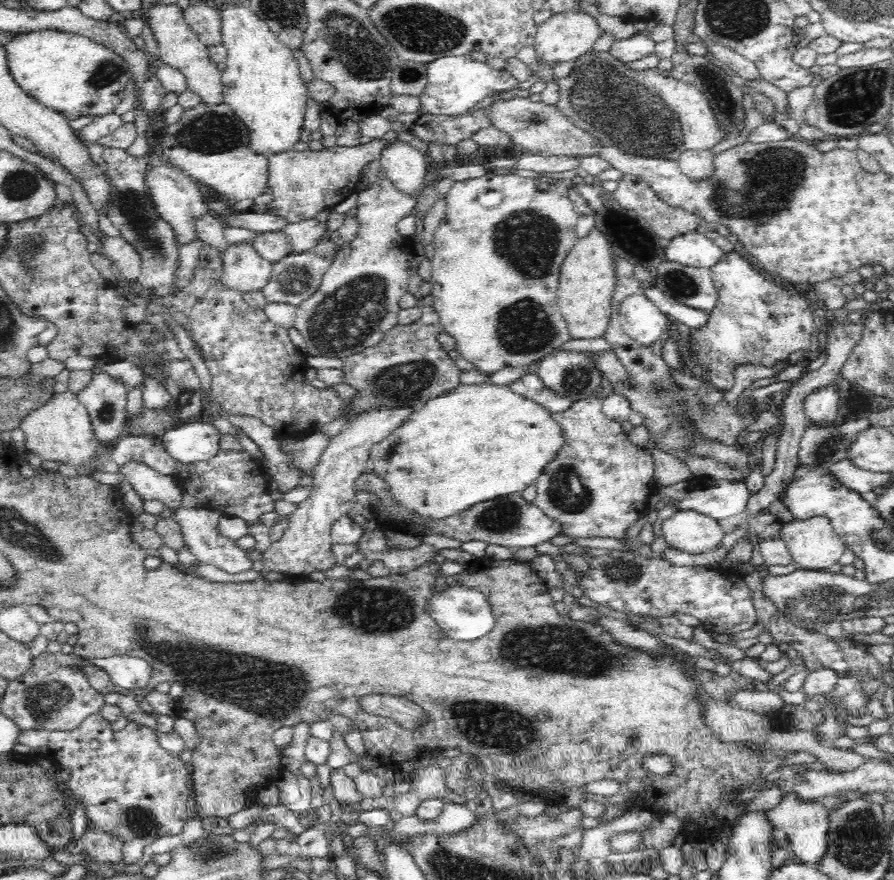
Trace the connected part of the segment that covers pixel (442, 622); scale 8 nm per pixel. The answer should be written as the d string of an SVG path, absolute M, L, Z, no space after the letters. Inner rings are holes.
M463 583L434 593L425 602L425 611L436 622L436 626L446 632L446 636L454 641L474 641L480 636L486 636L495 627L495 617L488 597L484 596L478 587L471 587Z

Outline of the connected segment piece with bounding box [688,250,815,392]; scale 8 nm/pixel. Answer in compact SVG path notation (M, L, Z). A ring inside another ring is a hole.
M728 252L718 264L709 268L714 289L718 293L717 301L712 310L707 312L706 322L699 327L690 329L690 358L696 360L696 368L702 370L700 378L708 382L710 388L725 392L734 384L734 372L740 365L759 364L774 368L778 362L786 362L792 352L806 351L814 332L812 312L815 303L809 295L790 294L788 290L776 286L762 272L756 270L748 260L740 258L738 252Z

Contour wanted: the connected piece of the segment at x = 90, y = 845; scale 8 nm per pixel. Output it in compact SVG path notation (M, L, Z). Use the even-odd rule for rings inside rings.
M87 828L80 839L83 850L94 860L102 863L112 862L112 864L124 862L123 844L117 836L110 836Z

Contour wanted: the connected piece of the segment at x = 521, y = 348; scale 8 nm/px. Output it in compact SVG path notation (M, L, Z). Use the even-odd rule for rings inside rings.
M501 171L487 172L478 178L468 178L455 182L447 192L444 199L447 204L446 216L440 222L434 233L432 255L432 276L429 278L431 284L431 295L434 297L433 307L440 318L442 330L453 337L455 350L464 360L474 364L480 372L492 375L502 368L516 368L524 370L532 364L540 362L546 354L562 348L570 341L569 330L563 316L557 307L557 289L559 285L560 270L564 258L576 244L575 228L579 220L579 214L572 210L572 201L568 198L569 183L558 181L546 182L532 177L522 177L509 173L502 174Z

